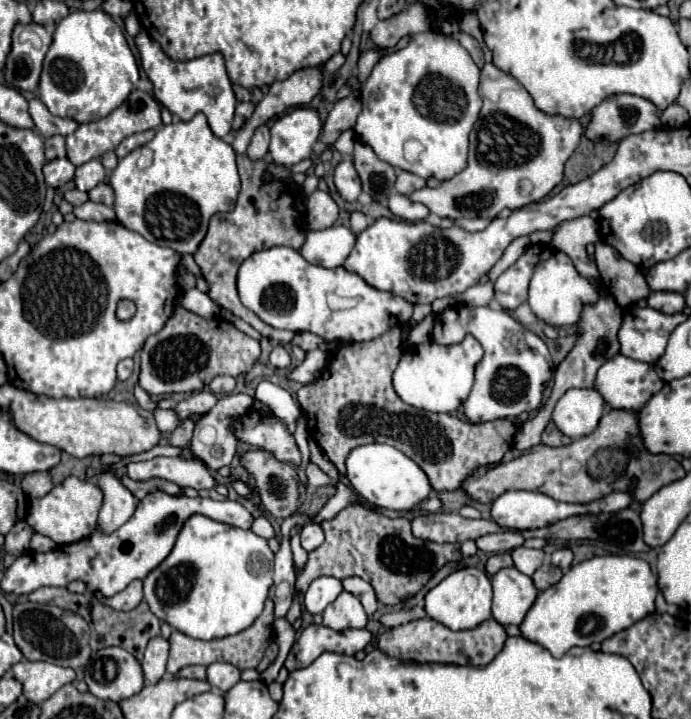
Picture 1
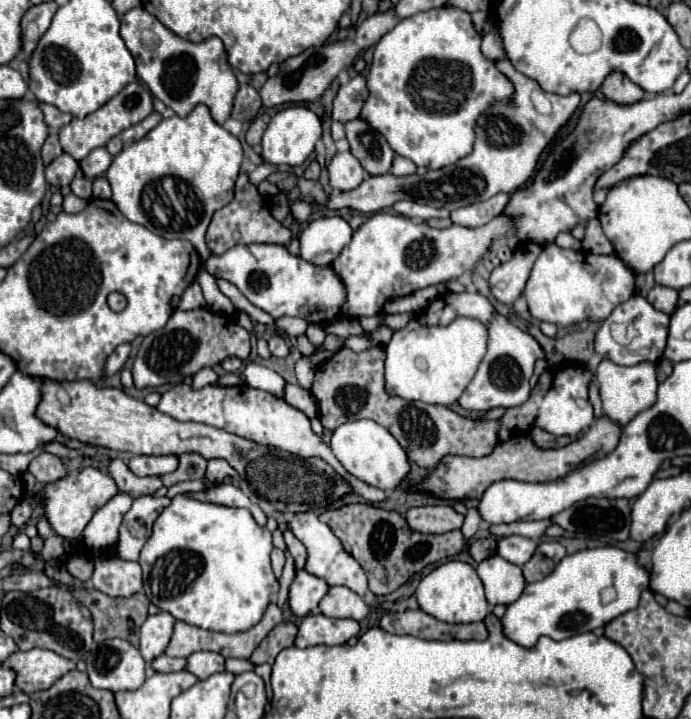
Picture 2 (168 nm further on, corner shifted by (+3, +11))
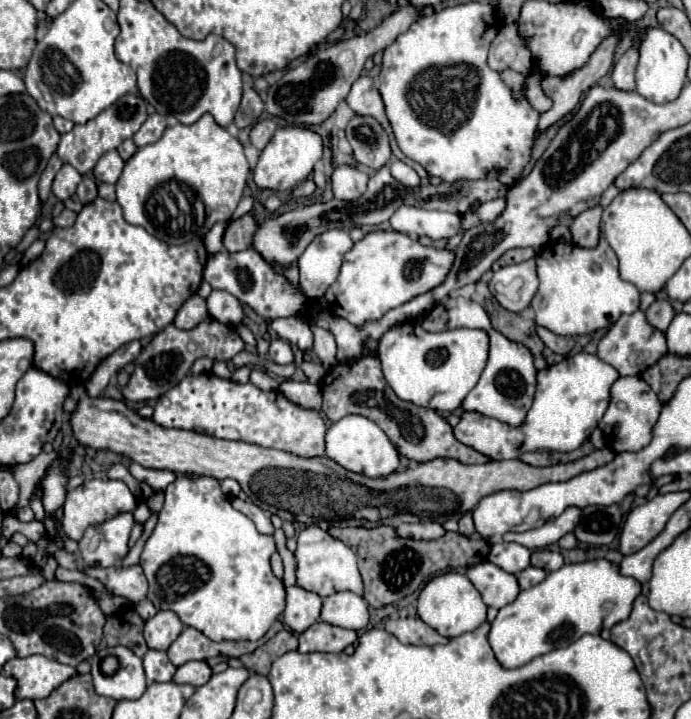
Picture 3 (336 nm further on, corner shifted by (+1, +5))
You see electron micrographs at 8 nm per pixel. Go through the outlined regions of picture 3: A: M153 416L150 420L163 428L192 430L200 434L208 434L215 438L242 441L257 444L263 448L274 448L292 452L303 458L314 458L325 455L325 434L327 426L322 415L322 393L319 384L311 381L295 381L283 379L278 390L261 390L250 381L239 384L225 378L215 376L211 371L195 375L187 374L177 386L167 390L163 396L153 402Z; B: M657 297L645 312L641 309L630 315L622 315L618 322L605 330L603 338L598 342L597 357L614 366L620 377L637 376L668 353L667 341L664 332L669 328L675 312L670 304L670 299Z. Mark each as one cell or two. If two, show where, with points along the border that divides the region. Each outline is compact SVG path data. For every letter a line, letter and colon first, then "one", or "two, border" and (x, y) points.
A: two, border (278, 390), (290, 401), (303, 407), (320, 411)
B: two, border (644, 312), (644, 317), (663, 333)

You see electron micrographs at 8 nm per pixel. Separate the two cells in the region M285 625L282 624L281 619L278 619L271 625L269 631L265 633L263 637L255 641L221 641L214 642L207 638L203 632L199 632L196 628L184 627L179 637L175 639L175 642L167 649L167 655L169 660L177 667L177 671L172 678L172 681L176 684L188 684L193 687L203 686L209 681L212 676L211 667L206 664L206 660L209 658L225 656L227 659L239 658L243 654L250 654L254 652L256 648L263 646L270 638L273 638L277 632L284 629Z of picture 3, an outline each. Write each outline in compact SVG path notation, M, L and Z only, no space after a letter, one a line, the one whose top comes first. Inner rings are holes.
M278 619L259 640L214 642L196 628L184 627L179 637L167 649L167 655L175 667L192 661L206 661L214 656L225 656L227 659L239 658L243 654L254 652L284 628L285 625L282 624L281 619Z
M192 661L178 666L172 681L176 684L188 684L193 687L199 687L206 684L211 676L211 667L205 661Z

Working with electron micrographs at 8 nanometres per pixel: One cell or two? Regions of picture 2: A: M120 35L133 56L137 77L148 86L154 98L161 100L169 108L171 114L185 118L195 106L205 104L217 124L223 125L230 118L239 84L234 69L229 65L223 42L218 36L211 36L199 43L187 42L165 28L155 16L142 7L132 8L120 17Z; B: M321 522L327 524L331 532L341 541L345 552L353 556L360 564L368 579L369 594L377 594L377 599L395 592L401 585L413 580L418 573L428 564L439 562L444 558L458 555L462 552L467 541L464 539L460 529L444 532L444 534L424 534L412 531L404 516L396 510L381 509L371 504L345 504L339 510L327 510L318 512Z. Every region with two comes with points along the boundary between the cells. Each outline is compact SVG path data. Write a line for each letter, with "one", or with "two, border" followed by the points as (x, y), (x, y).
A: one
B: one

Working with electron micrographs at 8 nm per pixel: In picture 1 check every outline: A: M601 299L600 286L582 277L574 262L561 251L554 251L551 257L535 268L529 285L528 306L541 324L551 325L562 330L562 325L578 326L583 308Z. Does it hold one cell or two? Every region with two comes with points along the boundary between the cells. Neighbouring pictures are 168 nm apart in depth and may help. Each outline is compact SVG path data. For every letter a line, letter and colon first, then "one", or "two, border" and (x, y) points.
A: one

